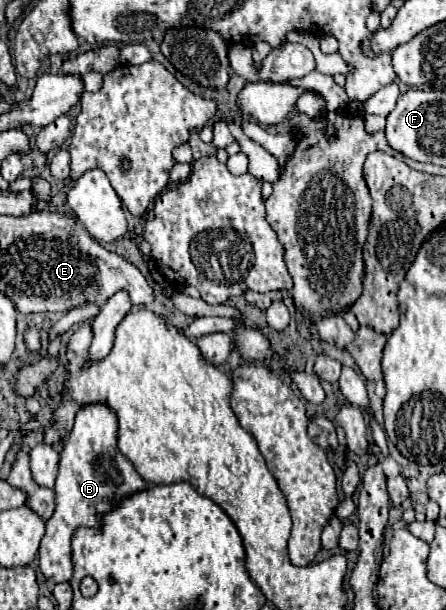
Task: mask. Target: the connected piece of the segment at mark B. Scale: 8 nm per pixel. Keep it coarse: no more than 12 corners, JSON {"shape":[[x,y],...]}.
{"shape":[[86,403],[60,453],[40,569],[72,577],[72,535],[144,491],[108,403]]}

